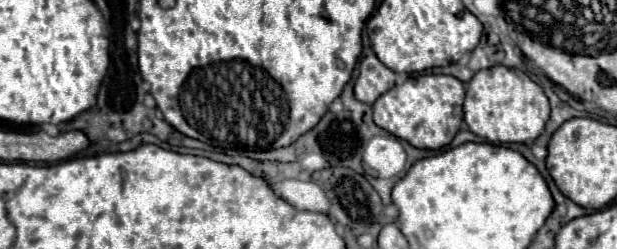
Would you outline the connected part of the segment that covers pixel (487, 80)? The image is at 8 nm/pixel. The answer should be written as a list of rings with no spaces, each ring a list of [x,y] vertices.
[[[491,66],[485,70],[479,70],[471,82],[465,84],[465,102],[463,102],[463,118],[469,126],[469,130],[481,138],[485,138],[491,144],[511,144],[511,142],[531,142],[535,140],[549,120],[549,100],[541,86],[537,86],[525,72],[509,68],[509,66]]]

